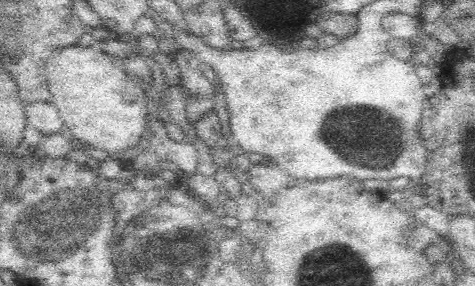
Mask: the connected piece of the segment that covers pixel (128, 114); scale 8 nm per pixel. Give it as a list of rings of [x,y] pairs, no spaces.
[[[74,44],[58,48],[52,53],[50,59],[46,60],[45,74],[51,92],[50,102],[57,107],[69,137],[78,139],[88,150],[103,150],[110,155],[119,156],[125,149],[134,147],[138,143],[151,114],[146,108],[148,87],[134,77],[126,75],[126,72],[112,61],[114,58],[102,51],[94,51],[90,46]]]

